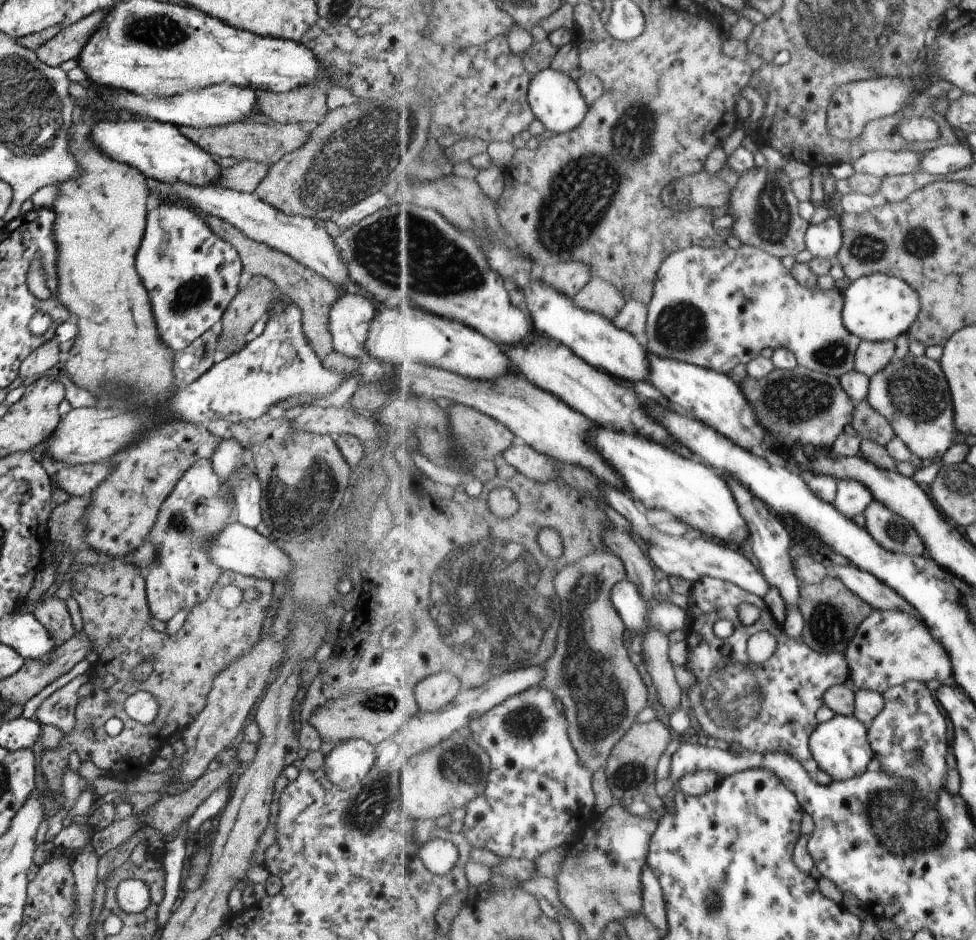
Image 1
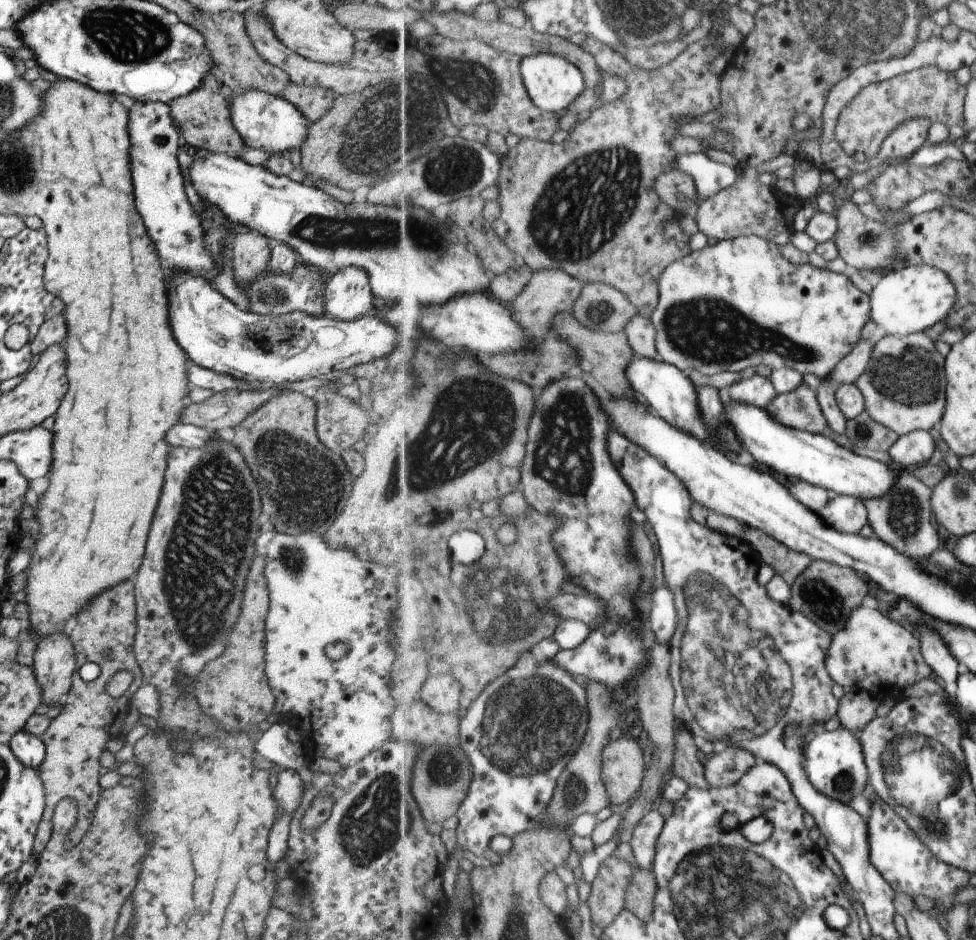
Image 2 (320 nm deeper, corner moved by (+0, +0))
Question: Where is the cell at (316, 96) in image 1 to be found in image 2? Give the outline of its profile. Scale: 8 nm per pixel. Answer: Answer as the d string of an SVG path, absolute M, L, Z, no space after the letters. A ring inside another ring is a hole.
M290 83L282 98L294 105L309 120L309 124L319 121L331 108L336 93L332 89Z

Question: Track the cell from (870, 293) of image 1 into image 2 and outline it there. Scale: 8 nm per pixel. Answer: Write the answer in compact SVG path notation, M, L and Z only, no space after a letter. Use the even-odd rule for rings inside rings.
M912 265L892 271L874 287L873 319L888 335L921 333L947 320L959 302L959 288L940 267Z

